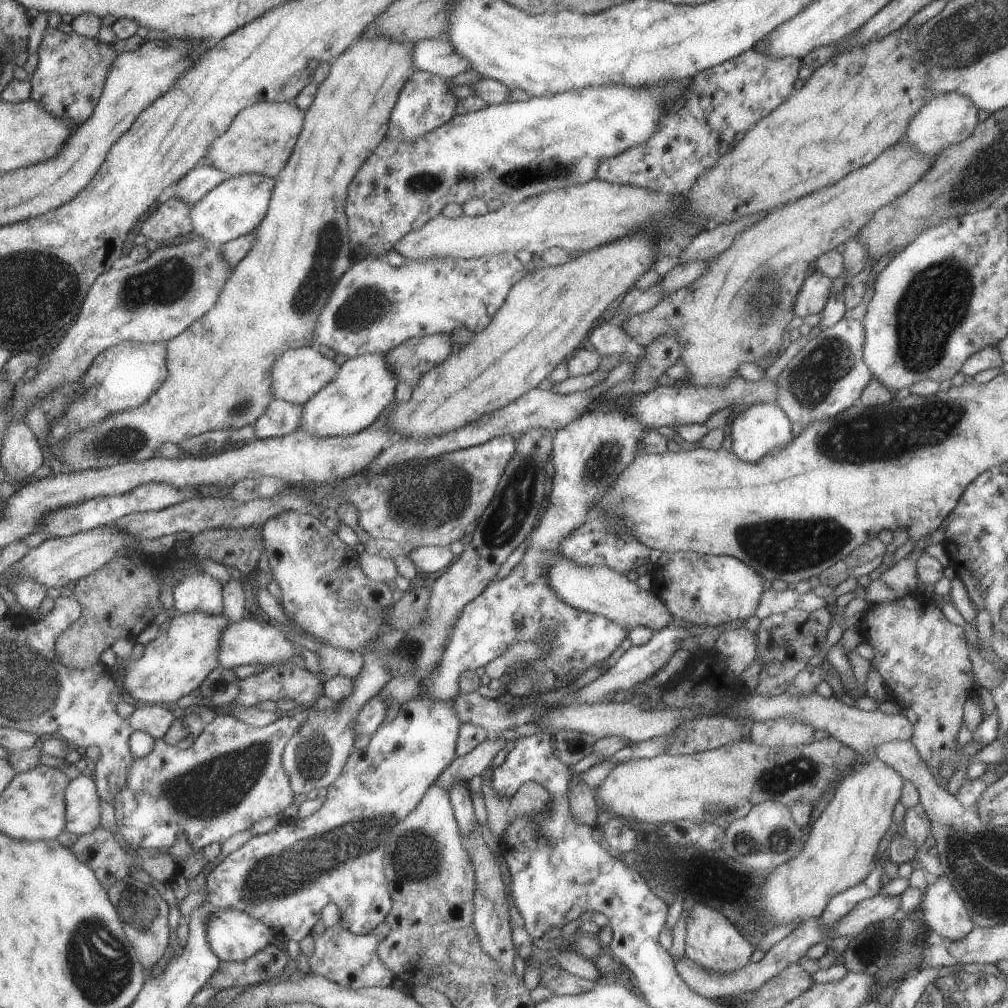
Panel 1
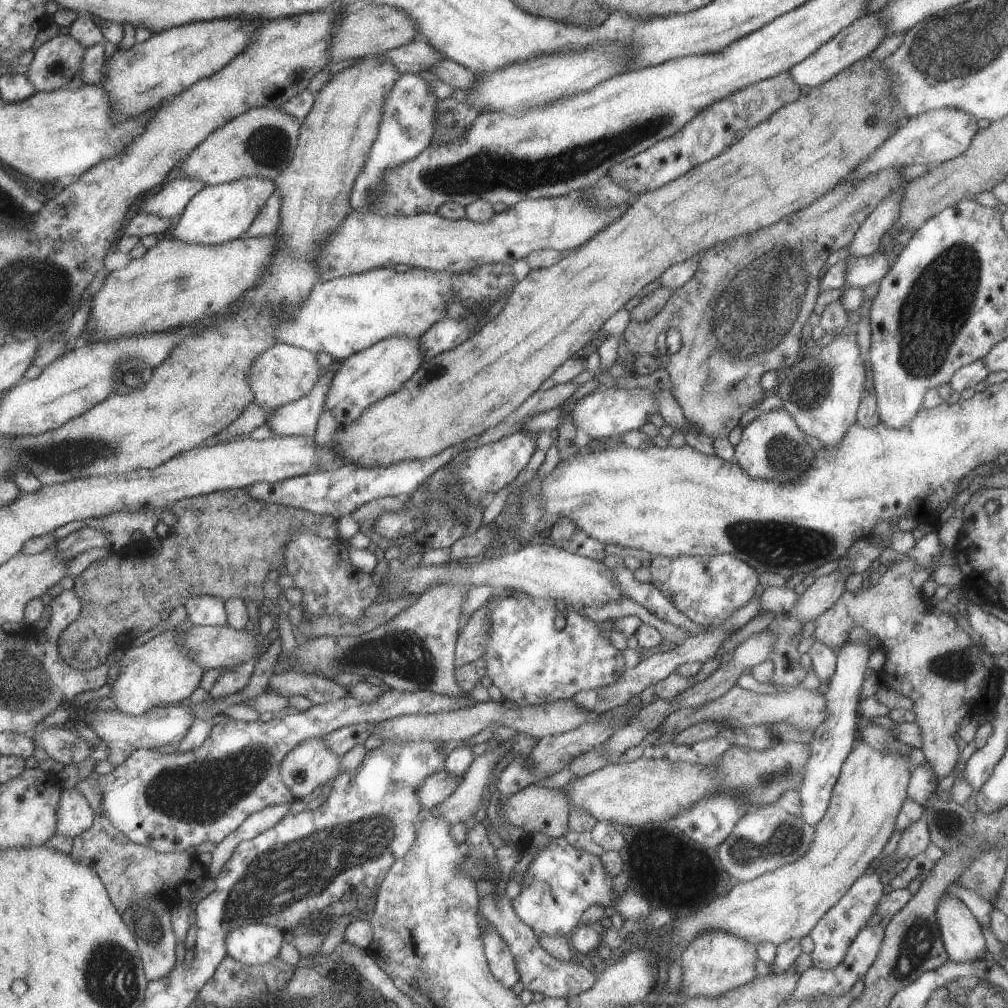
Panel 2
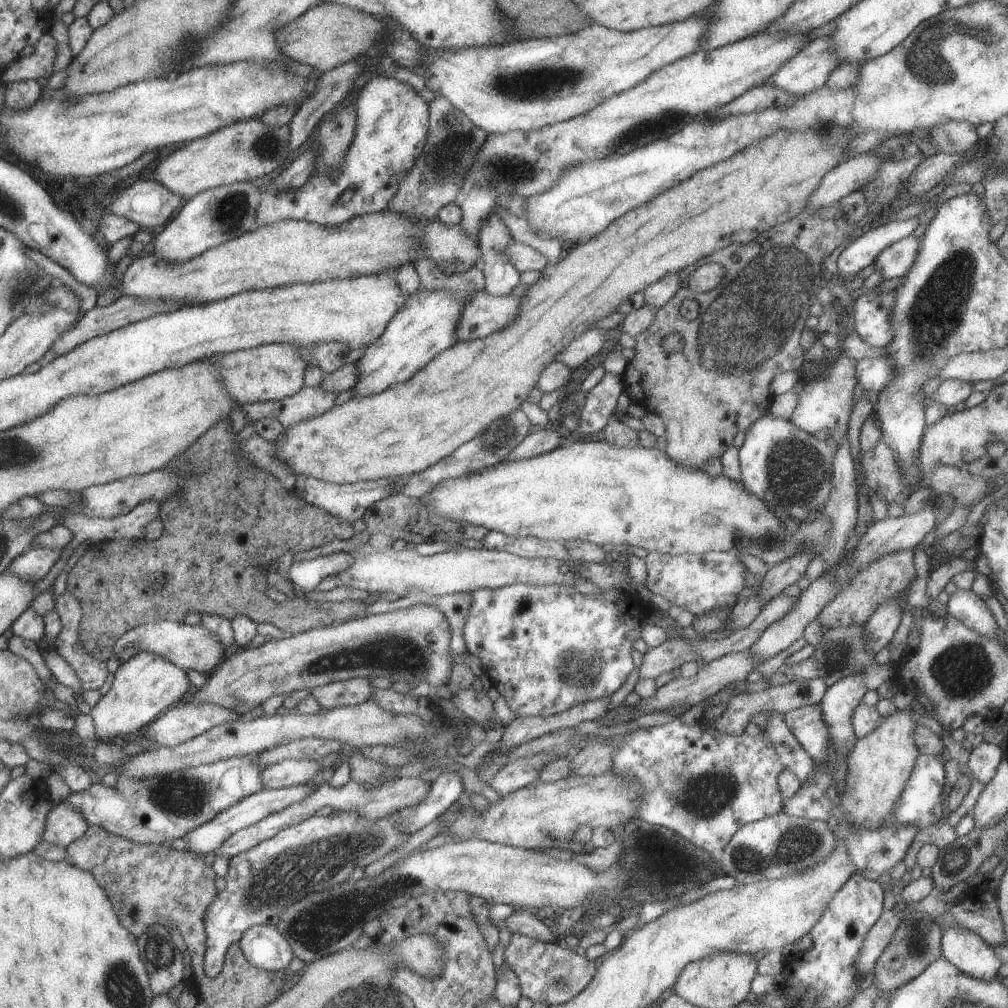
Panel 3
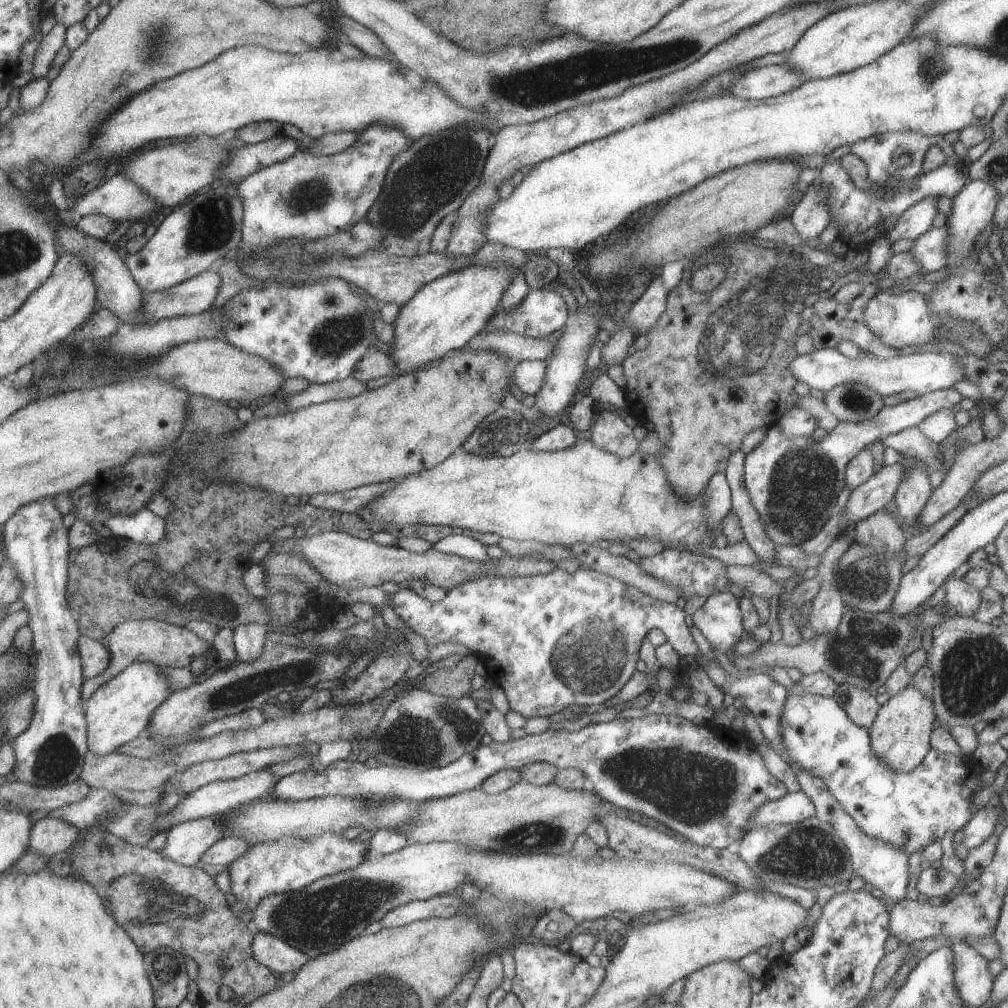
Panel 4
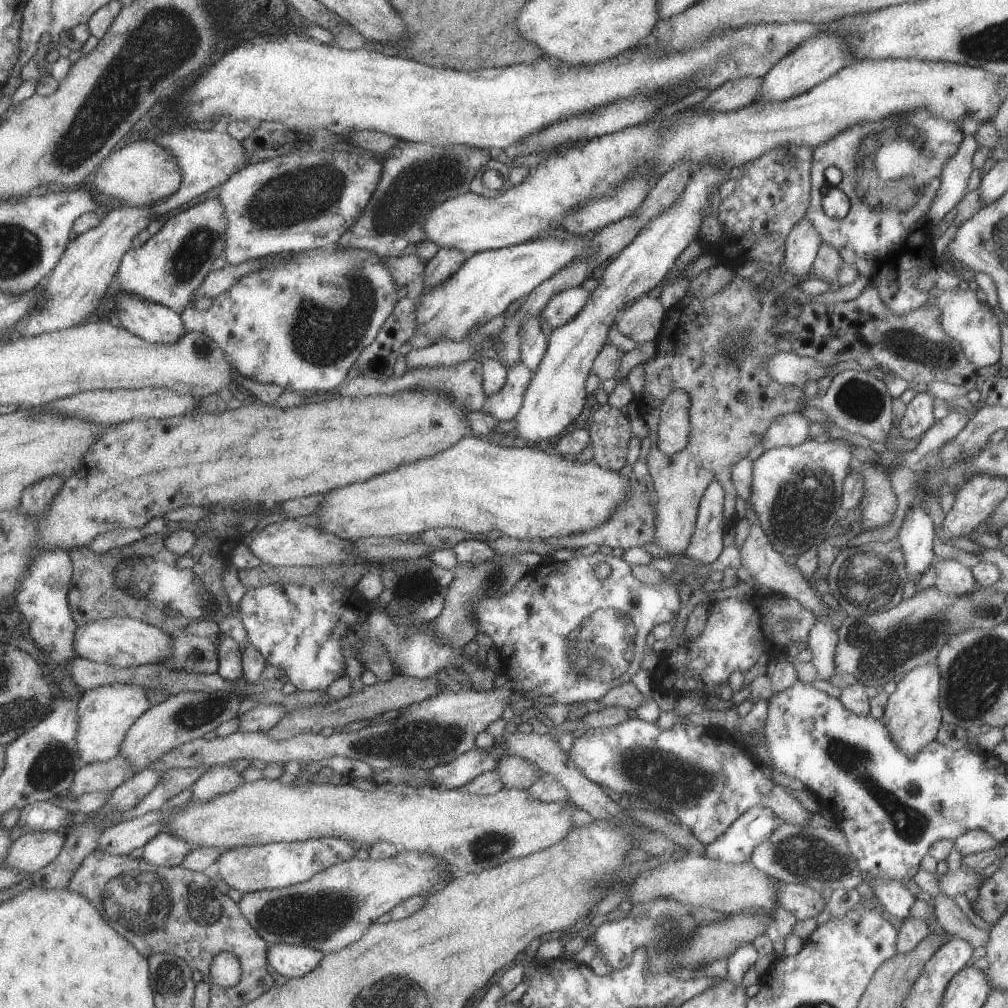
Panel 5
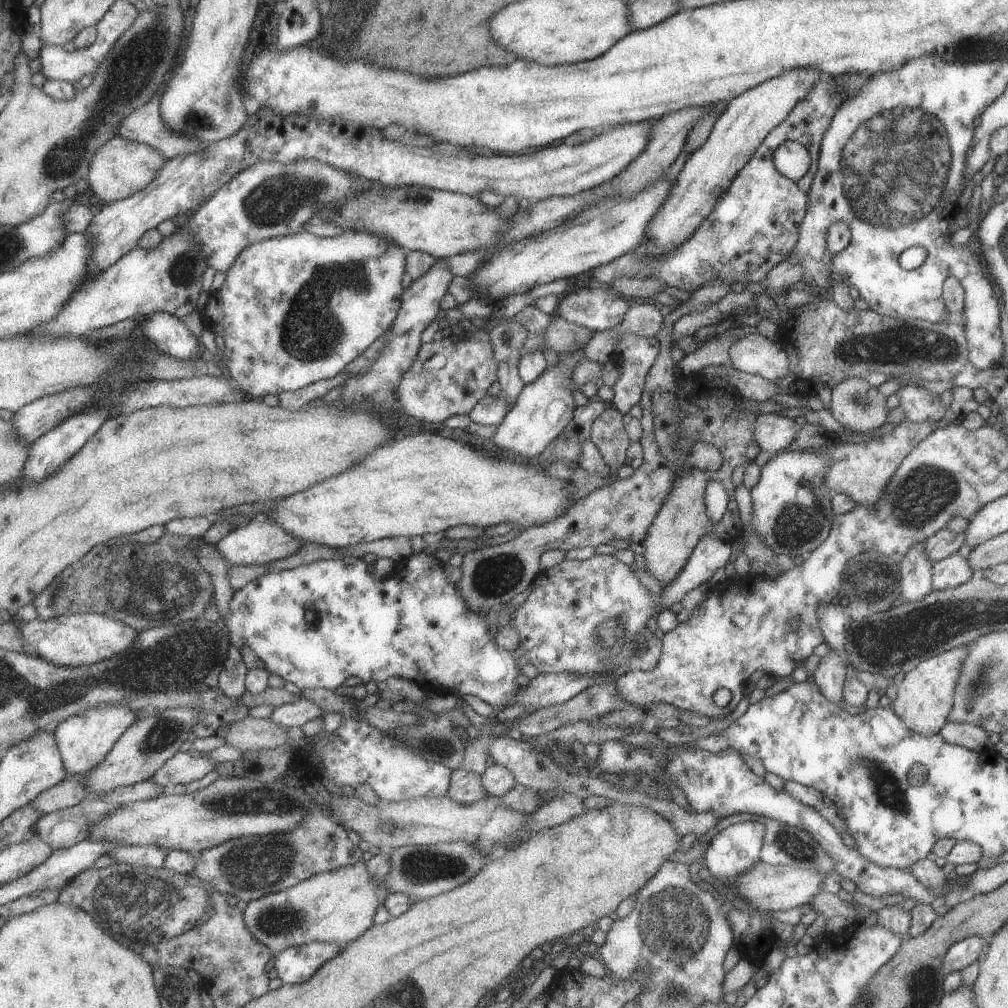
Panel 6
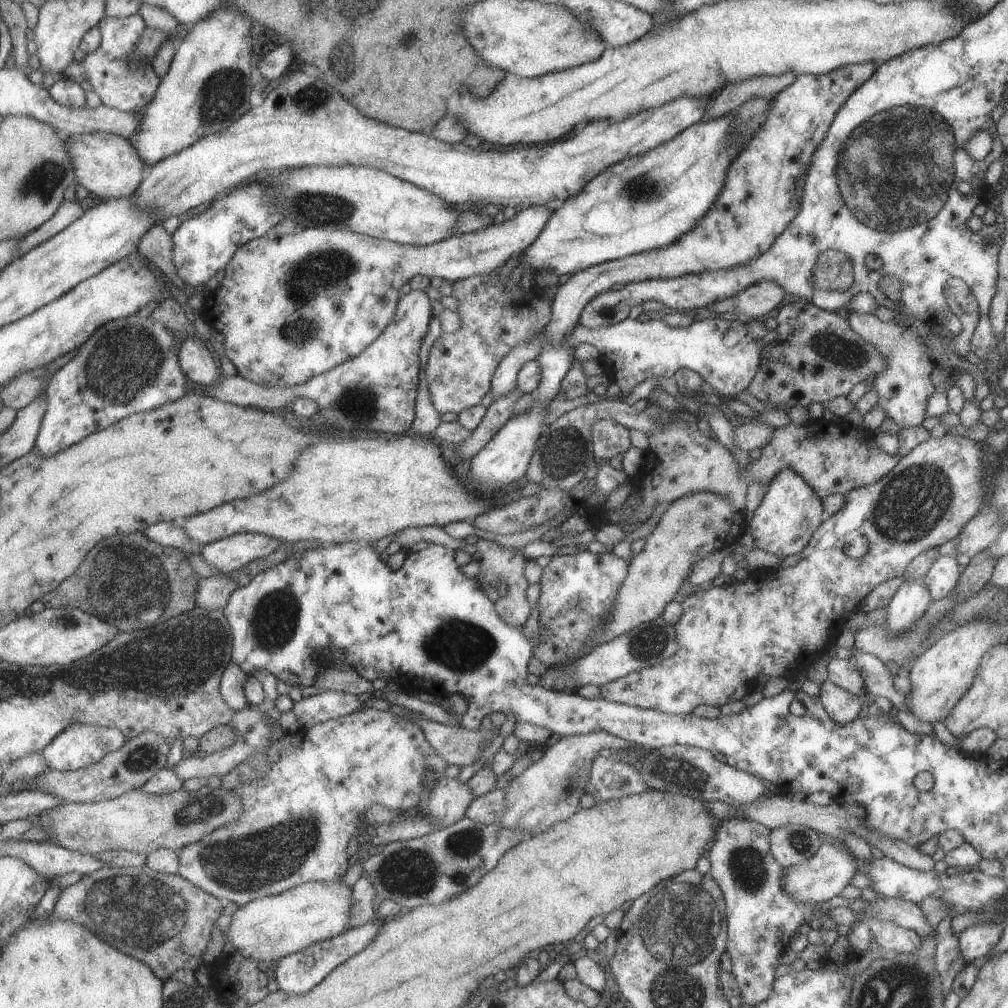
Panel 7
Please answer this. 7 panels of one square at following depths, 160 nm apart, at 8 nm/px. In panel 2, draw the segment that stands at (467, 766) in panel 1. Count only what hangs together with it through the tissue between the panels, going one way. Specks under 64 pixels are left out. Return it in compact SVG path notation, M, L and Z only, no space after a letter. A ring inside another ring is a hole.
M433 772L417 788L417 800L421 809L437 807L453 790L459 786L462 776L453 776L449 772Z

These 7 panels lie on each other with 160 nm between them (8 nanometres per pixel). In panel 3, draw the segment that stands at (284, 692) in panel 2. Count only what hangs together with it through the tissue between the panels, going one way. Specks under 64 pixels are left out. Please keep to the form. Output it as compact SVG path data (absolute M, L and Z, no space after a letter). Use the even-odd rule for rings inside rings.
M353 678L331 682L308 691L317 700L320 708L331 709L360 704L370 698L373 689L371 679Z

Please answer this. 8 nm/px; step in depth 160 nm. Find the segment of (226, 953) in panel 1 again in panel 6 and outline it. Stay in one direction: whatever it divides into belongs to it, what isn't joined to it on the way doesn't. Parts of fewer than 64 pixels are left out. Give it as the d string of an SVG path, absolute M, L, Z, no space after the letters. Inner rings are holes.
M317 941L283 949L274 955L276 976L282 983L302 983L340 950L341 947Z

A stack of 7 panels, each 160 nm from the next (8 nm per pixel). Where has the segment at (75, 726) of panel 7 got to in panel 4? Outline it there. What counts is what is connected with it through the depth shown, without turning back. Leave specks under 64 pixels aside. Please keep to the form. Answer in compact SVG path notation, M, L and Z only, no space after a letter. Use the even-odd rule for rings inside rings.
M153 663L129 664L111 680L101 684L85 702L86 744L91 754L113 753L145 730L153 710L174 692L173 686Z

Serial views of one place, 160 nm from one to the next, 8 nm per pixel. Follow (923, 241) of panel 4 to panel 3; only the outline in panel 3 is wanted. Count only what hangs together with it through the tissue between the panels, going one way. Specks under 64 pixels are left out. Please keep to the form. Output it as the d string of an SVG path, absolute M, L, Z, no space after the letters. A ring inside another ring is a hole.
M909 235L883 248L883 252L879 252L872 262L874 272L881 274L883 280L905 276L915 262L919 244L921 237Z

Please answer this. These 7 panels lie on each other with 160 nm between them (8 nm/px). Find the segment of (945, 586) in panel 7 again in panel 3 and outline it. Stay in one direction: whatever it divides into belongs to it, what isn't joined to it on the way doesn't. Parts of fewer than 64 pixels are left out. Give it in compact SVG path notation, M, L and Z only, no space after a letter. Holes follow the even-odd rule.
M957 589L949 595L945 605L947 613L951 614L966 628L975 630L983 636L996 636L997 624L985 602L971 589Z

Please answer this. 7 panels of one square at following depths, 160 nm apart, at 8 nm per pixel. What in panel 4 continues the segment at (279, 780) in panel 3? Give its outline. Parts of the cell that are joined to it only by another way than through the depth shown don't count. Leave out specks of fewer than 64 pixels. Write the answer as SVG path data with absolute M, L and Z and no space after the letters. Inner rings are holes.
M260 769L254 772L249 772L240 778L230 780L215 780L209 782L192 792L189 792L169 814L165 816L157 816L155 818L155 826L157 828L168 828L175 826L184 821L191 821L203 817L222 815L225 810L232 810L239 807L245 802L251 802L259 796L263 796L278 782L279 778L273 776L269 770Z

